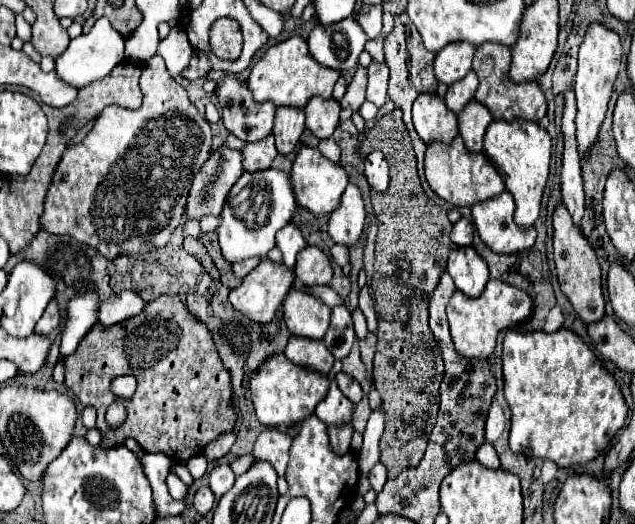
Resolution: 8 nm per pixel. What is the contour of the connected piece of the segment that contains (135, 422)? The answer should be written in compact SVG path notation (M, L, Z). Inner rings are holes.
M160 296L146 304L146 308L136 316L128 318L122 324L102 326L94 324L92 330L82 338L76 352L64 358L66 368L66 380L64 386L74 392L74 396L82 402L82 406L90 404L98 412L96 426L102 430L104 436L104 448L112 448L124 442L124 438L134 438L144 452L164 452L176 462L186 462L188 458L200 454L208 442L218 438L224 432L234 430L236 412L230 406L232 386L230 386L230 374L222 366L222 360L218 358L216 346L212 342L212 336L200 320L196 320L180 302L178 296ZM132 374L138 380L138 388L130 400L124 400L124 408L128 412L124 426L110 428L106 422L106 410L110 404L116 402L116 396L110 390L110 382L116 376Z

